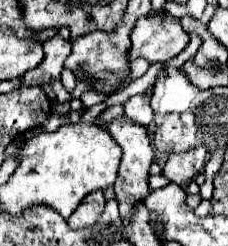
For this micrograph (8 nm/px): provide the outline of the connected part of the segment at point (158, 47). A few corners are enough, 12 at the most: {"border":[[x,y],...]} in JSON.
{"border":[[139,18],[129,60],[175,58],[189,42],[179,20]]}

